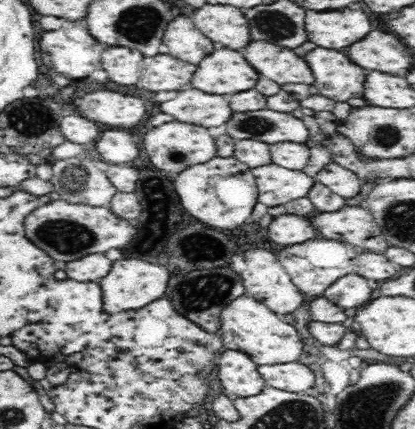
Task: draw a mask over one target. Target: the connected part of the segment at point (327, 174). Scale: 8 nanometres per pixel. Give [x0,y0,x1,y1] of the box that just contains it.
[314,161,361,199]

